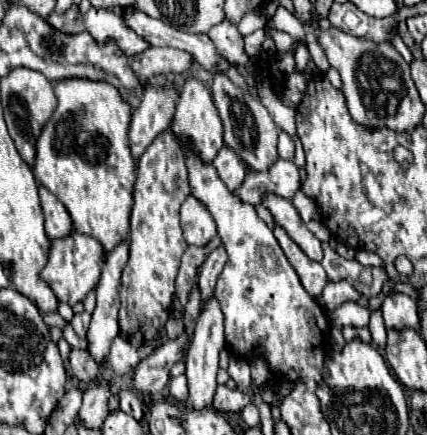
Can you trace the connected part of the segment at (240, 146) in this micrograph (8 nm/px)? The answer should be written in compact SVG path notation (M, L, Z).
M221 73L215 75L211 95L213 95L215 107L219 111L219 117L223 121L223 127L225 127L225 145L231 147L251 169L255 169L255 171L269 169L279 159L277 125L271 119L271 115L267 113L267 109L261 105L261 101L251 93L243 93L229 77L225 77Z

